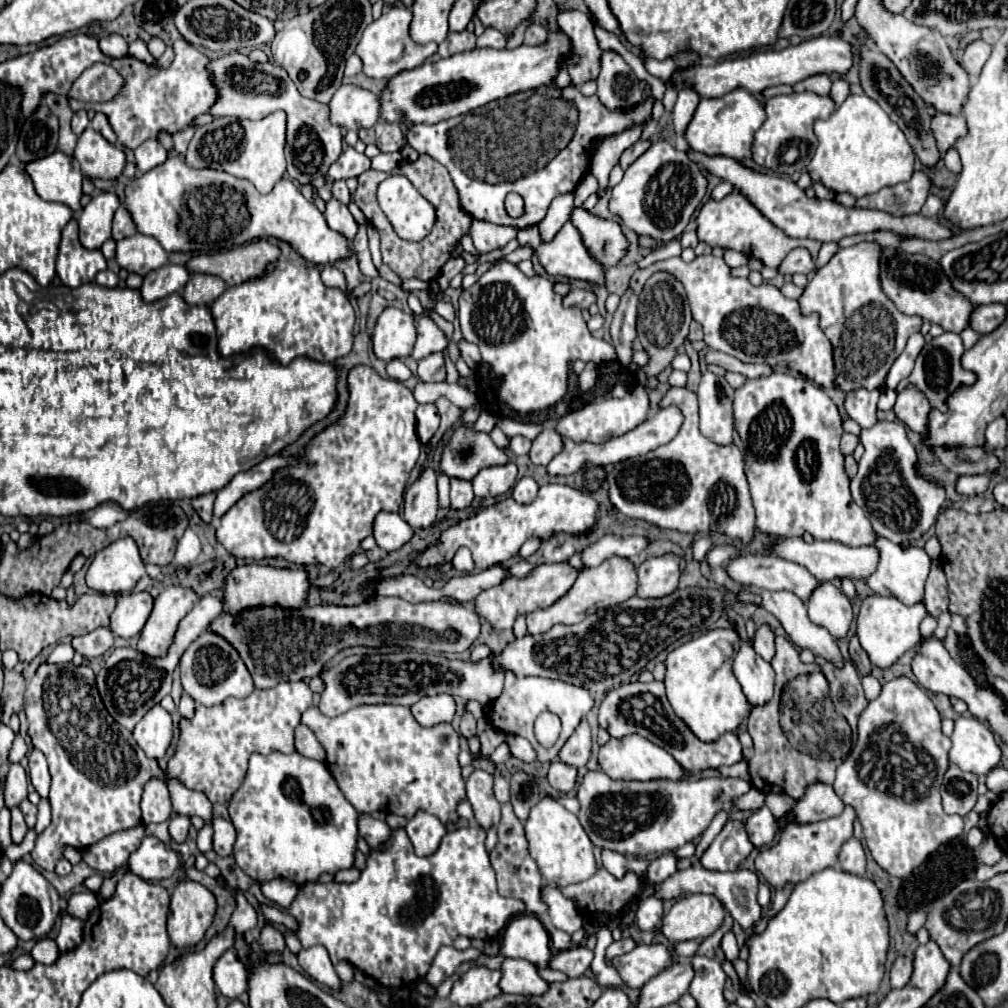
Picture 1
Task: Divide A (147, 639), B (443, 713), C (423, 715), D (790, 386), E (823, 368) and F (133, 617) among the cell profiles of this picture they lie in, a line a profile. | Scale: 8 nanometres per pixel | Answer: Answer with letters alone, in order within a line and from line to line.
A
B C
D
E
F

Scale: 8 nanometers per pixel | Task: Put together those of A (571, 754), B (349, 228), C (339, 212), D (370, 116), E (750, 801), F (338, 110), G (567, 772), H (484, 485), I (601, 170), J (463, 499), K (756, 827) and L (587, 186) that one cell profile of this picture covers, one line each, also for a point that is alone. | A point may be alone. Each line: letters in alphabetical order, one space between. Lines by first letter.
A
B C
D F
E
G
H
I
J
K
L

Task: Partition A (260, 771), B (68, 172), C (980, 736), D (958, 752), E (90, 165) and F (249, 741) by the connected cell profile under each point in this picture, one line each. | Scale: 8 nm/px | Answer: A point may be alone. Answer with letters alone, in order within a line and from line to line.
A
B
C D
E
F

